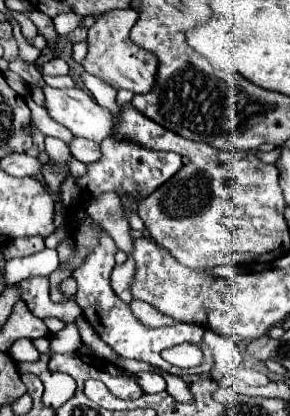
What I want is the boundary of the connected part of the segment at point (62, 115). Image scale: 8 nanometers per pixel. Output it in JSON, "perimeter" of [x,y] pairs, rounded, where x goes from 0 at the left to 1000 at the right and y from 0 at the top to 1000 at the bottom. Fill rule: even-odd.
{"perimeter":[[[148,207],[148,226],[155,226],[155,260],[162,260],[169,279],[190,293],[217,298],[231,313],[245,313],[252,327],[348,341],[362,332],[362,322],[383,313],[383,274],[362,260],[348,260],[341,250],[328,250],[328,240],[279,212],[203,216],[203,212],[176,212],[176,207]]]}

